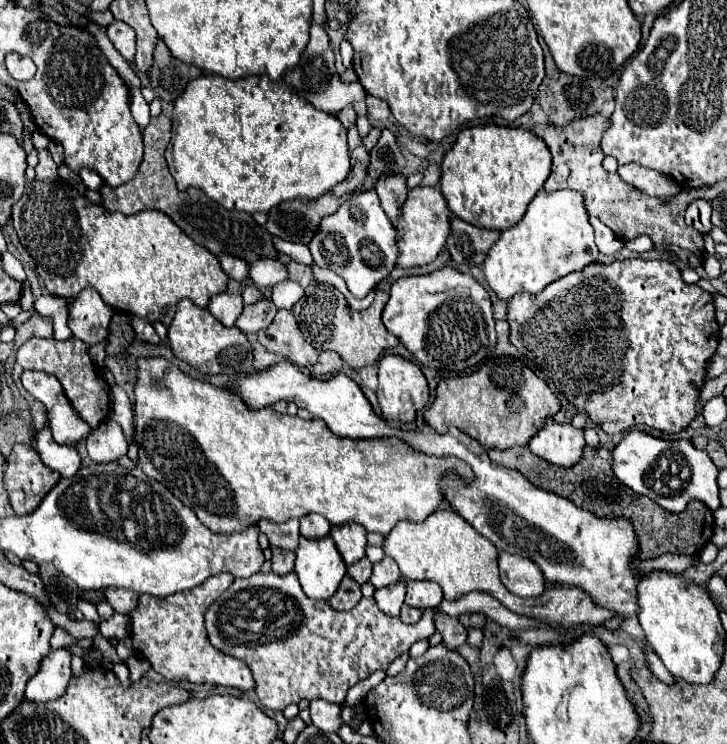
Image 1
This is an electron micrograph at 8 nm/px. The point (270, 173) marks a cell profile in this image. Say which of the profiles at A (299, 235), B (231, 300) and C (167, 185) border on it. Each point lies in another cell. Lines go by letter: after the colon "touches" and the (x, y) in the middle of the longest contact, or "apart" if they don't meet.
A: touches (299, 197)
B: apart
C: touches (195, 186)

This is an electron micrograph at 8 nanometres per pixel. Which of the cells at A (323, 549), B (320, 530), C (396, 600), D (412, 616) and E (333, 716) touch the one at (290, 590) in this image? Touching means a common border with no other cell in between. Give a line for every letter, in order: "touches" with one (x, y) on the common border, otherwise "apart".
A: touches (304, 591)
B: apart
C: touches (382, 610)
D: touches (409, 623)
E: touches (326, 700)

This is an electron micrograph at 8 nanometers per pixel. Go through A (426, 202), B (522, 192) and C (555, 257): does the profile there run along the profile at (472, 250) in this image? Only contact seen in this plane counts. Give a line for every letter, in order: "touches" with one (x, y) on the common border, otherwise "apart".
A: touches (448, 232)
B: touches (472, 223)
C: touches (488, 249)

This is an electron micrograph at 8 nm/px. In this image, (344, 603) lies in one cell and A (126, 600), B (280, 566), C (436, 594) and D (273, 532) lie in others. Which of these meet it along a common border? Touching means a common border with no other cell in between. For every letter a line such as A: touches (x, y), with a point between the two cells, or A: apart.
A: apart
B: apart
C: apart
D: apart

